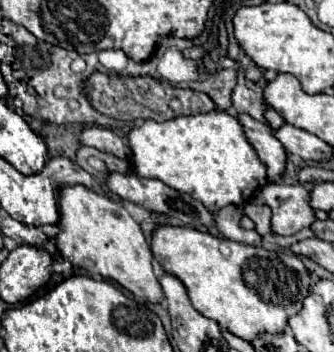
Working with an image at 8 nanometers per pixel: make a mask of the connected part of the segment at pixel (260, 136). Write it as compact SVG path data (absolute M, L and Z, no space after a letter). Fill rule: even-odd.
M241 114L237 118L245 128L249 144L257 150L259 160L267 166L269 182L277 182L281 178L281 174L285 170L285 162L287 162L287 152L285 152L283 144L273 136L271 126L261 124L261 122L249 118L247 114Z

